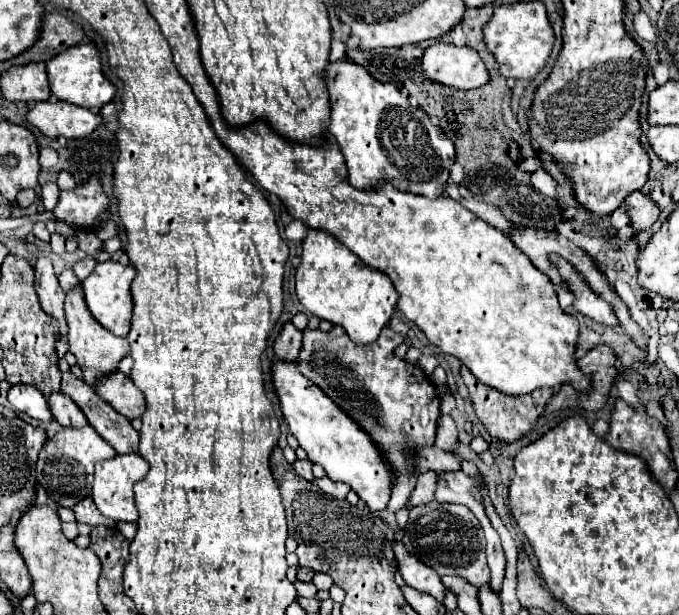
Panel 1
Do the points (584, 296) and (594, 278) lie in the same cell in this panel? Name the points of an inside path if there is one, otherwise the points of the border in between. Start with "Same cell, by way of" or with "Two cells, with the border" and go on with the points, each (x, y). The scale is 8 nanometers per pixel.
Two cells, with the border (571, 264), (584, 278), (584, 281), (587, 281), (587, 284), (598, 294), (598, 297), (610, 302), (611, 306)

